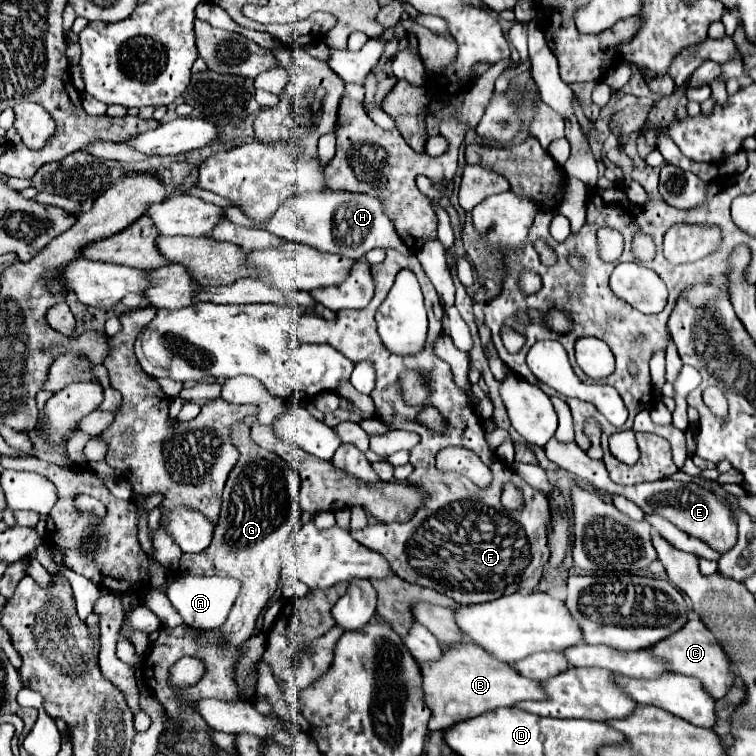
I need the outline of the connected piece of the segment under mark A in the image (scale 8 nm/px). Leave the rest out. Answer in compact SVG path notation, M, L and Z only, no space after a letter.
M180 575L180 577L174 577L166 587L166 595L172 601L172 605L178 609L178 613L182 615L184 623L202 631L220 629L224 625L238 593L240 593L240 583L236 583L232 577Z

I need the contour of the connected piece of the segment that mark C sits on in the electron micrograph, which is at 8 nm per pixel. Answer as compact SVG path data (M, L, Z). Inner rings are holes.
M700 619L688 621L684 625L684 629L680 629L678 633L674 633L668 639L656 643L652 647L652 653L660 655L660 657L666 657L670 661L672 671L700 679L704 683L706 691L714 699L722 699L728 693L728 689L734 685L734 673L732 673L732 665L728 661L728 655L724 653L718 639L710 633L710 629Z

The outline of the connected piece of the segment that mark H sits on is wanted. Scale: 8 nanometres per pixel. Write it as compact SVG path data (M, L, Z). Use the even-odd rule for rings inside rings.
M326 189L324 193L304 193L304 197L292 197L280 205L280 209L264 223L252 221L250 217L244 217L244 213L238 207L226 207L226 217L238 225L250 227L250 229L266 229L274 235L280 235L286 241L304 243L320 251L328 253L340 253L350 259L360 259L364 253L368 253L374 247L392 247L406 257L412 257L414 253L400 241L396 229L392 229L390 217L384 213L384 205L376 201L376 197L368 197L366 193L348 193L348 191L332 191Z

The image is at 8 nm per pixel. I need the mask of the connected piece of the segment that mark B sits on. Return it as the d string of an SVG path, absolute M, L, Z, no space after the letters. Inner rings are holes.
M460 643L448 647L438 661L430 661L422 665L422 689L426 695L426 705L432 711L428 729L438 731L460 721L478 717L486 711L494 711L498 707L514 707L520 701L542 701L548 697L540 689L540 681L522 677L508 663L496 661L488 657L484 649L472 643Z

